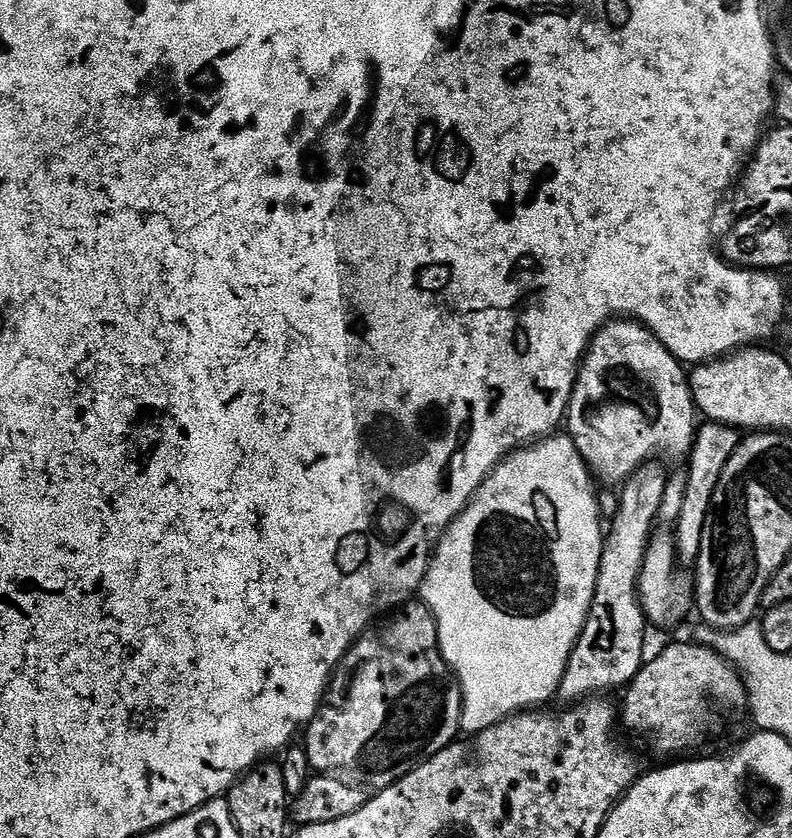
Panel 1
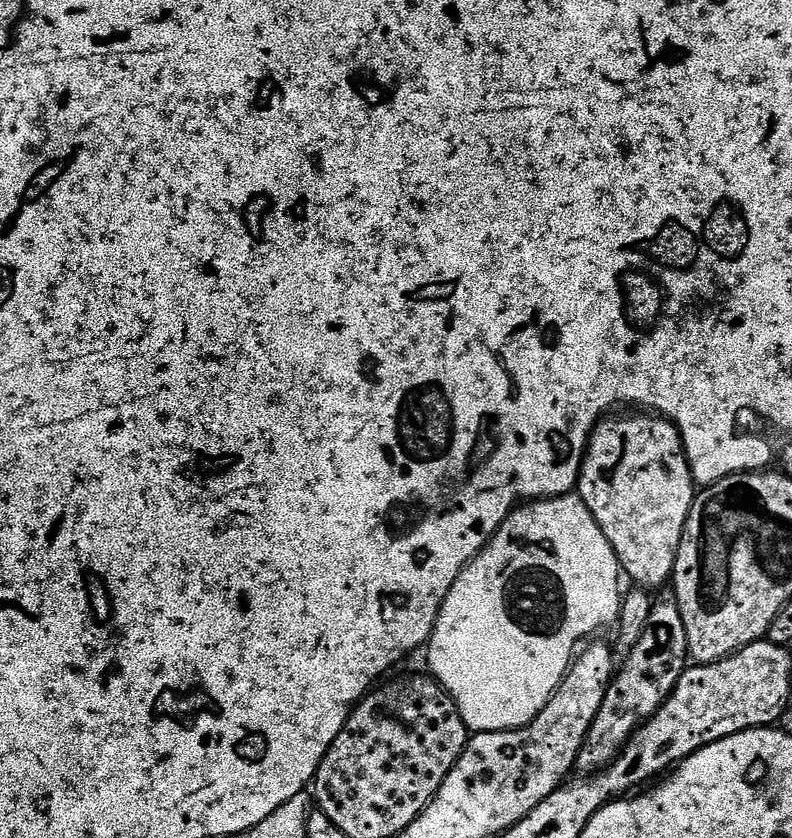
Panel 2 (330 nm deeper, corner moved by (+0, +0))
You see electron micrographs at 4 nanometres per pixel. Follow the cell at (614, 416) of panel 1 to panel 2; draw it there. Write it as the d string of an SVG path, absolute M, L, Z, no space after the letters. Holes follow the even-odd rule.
M636 414L640 416L616 416L605 418L600 421L592 430L592 436L588 439L588 450L584 453L584 465L580 467L580 483L578 485L578 495L583 500L584 505L590 510L592 517L598 522L602 534L610 542L616 557L620 559L620 567L623 575L633 580L633 585L644 590L660 590L672 579L672 571L676 565L676 555L680 539L686 526L686 518L692 509L692 502L696 499L697 489L694 487L692 479L692 467L688 465L688 454L684 451L684 439L671 420L665 420L659 414Z

